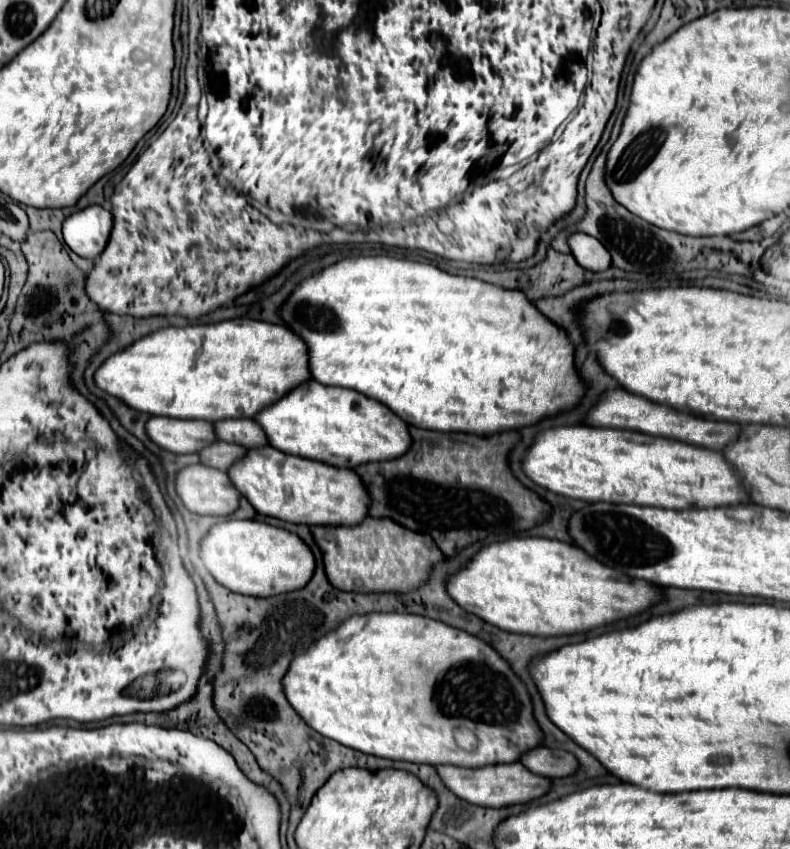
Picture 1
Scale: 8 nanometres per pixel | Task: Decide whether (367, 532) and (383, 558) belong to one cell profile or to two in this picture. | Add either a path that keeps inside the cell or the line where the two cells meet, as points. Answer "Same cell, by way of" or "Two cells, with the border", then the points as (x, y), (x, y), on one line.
Same cell, by way of (381, 550)

